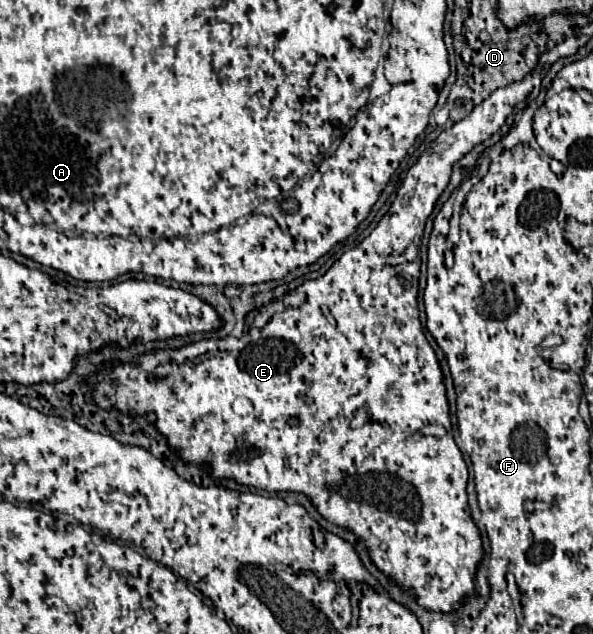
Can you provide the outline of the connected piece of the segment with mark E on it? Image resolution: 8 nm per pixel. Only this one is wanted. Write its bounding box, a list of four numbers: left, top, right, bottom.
[92,80,532,612]

